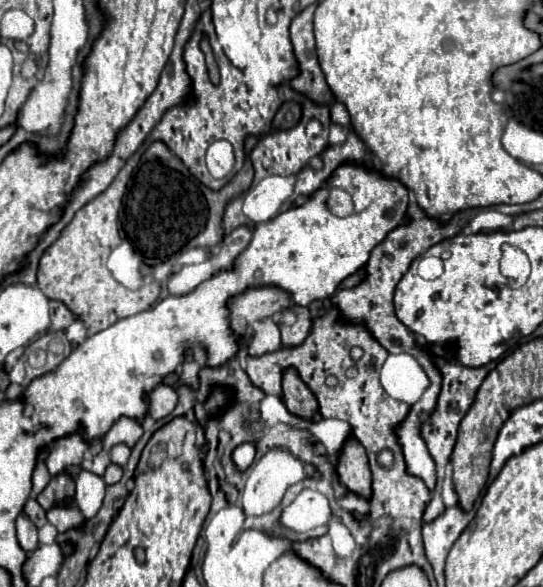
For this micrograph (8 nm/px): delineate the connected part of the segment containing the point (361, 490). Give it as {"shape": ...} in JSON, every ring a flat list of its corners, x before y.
{"shape":[[349,435,341,451,337,453,335,469,341,485,345,485,349,491,365,499,371,497,371,471,369,471,365,447,353,435]]}

